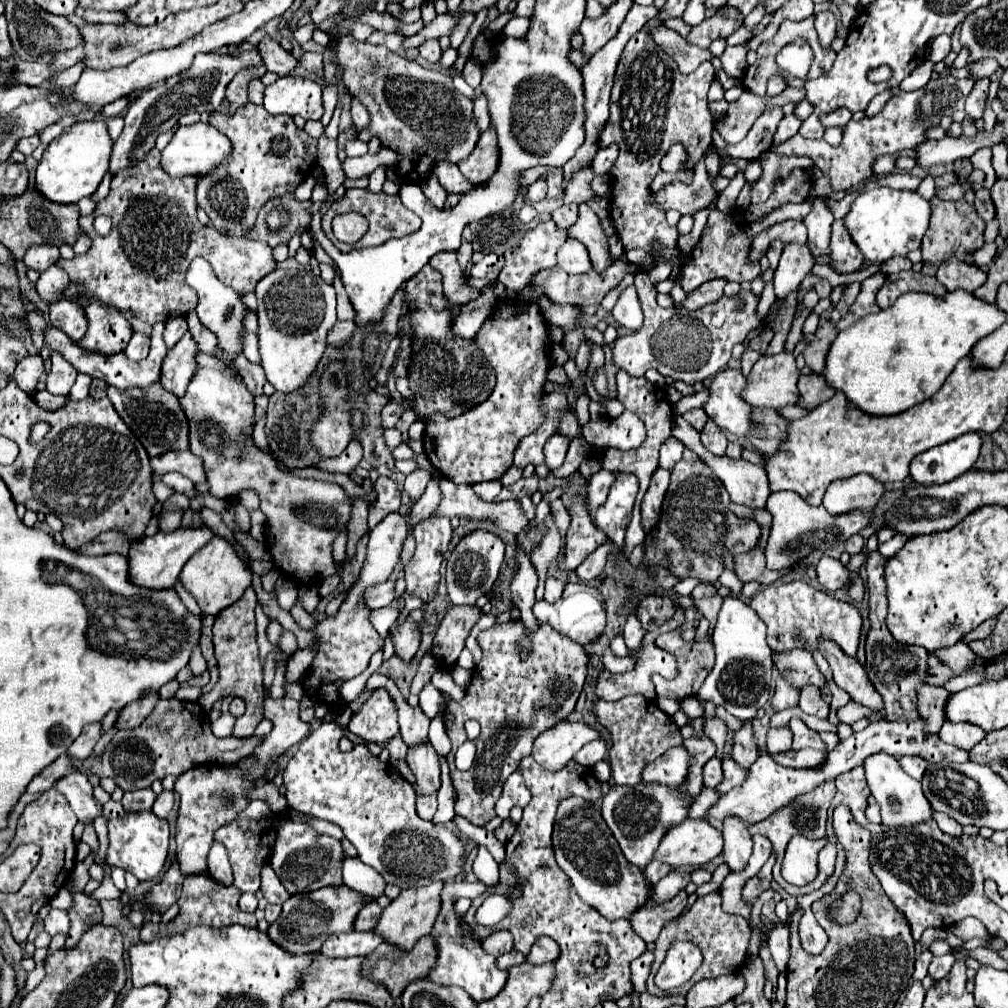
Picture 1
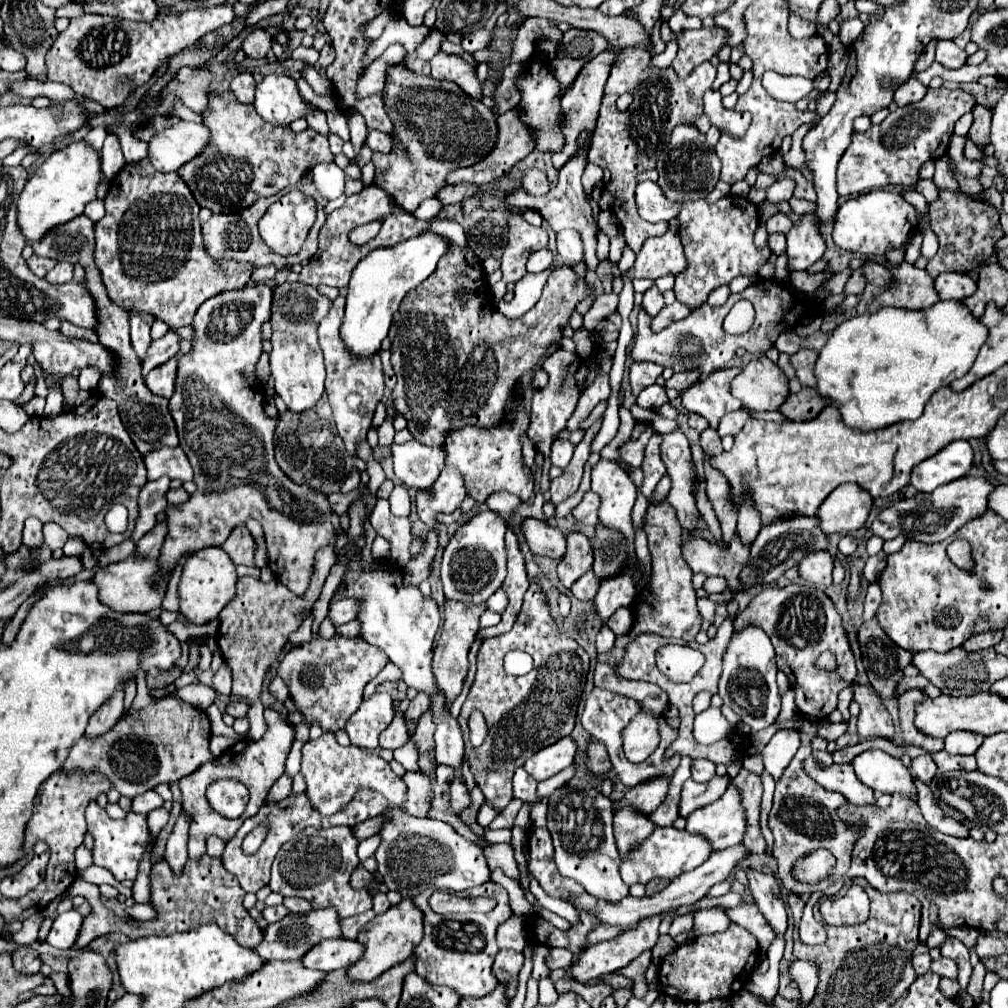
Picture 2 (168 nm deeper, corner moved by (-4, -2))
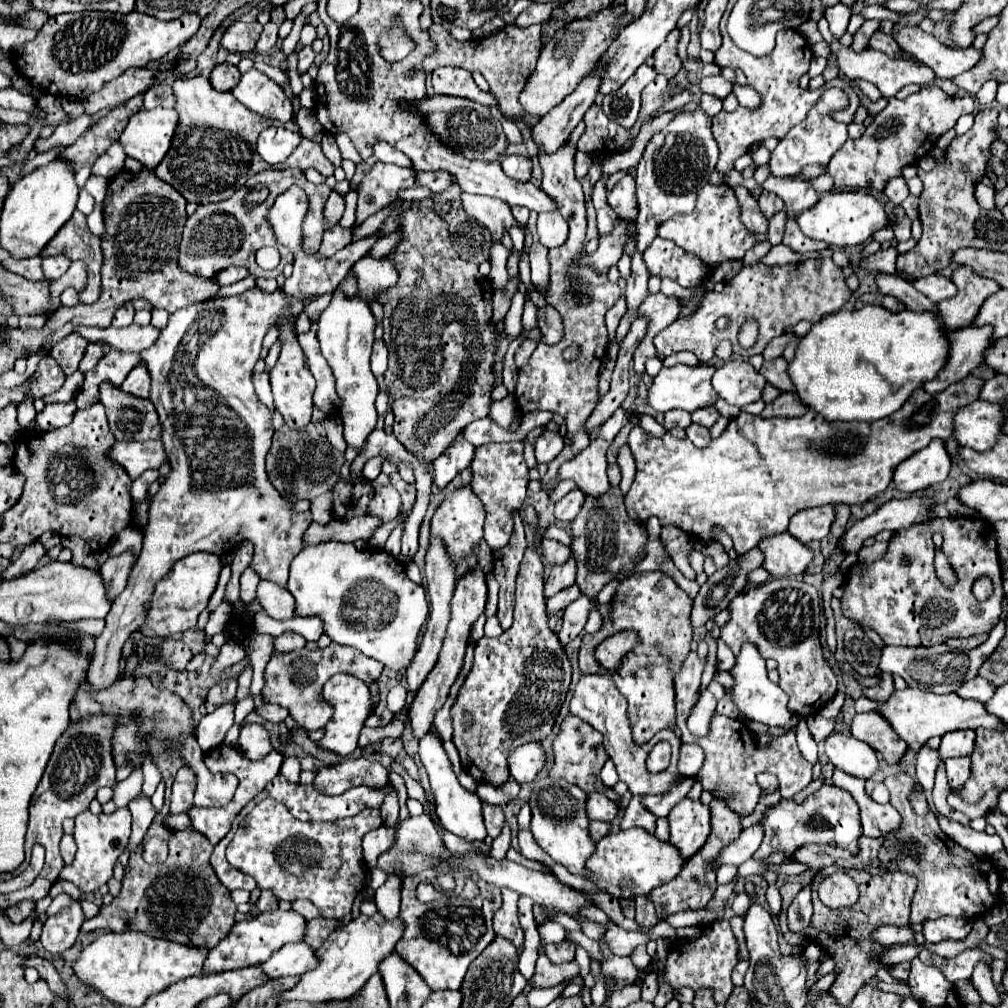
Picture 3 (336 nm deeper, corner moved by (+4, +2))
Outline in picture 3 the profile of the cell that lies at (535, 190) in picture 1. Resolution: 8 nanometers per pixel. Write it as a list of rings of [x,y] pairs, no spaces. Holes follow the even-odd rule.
[[[506,155],[502,159],[502,169],[508,177],[518,179],[518,181],[530,181],[530,173],[532,173],[532,161],[528,157],[522,155]]]

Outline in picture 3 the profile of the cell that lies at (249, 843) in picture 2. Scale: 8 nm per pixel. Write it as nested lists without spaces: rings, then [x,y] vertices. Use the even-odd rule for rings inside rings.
[[[274,799],[260,801],[240,823],[234,839],[226,849],[228,863],[252,875],[260,889],[272,889],[282,901],[308,899],[328,919],[350,915],[358,891],[364,887],[366,869],[362,865],[364,833],[382,825],[380,809],[366,807],[354,817],[340,823],[302,823],[294,819],[286,807]],[[314,845],[320,847],[314,853]]]

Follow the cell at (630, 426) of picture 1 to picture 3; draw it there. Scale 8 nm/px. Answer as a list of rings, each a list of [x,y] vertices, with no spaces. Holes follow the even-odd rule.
[[[966,377],[936,395],[926,395],[926,391],[918,389],[894,415],[872,423],[830,423],[822,419],[822,415],[818,415],[816,411],[808,411],[806,415],[796,419],[762,419],[758,415],[740,413],[728,423],[724,433],[718,439],[712,439],[710,445],[704,449],[694,447],[690,439],[676,439],[670,433],[668,437],[648,437],[644,429],[632,427],[628,445],[636,459],[638,471],[630,491],[624,497],[626,511],[636,523],[646,525],[648,517],[654,515],[660,519],[662,525],[674,525],[690,537],[696,535],[700,541],[714,541],[714,527],[720,527],[734,539],[734,551],[738,555],[744,555],[758,543],[758,539],[762,539],[762,535],[784,533],[790,517],[802,509],[838,503],[866,503],[868,499],[882,493],[892,481],[894,467],[900,461],[904,461],[918,449],[924,449],[932,439],[952,437],[950,421],[954,417],[954,411],[958,411],[958,407],[964,407],[966,403],[976,401],[982,383],[982,379]]]

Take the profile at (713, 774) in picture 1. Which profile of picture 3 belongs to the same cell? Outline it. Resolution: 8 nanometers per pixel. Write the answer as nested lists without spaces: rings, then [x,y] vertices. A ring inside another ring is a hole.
[[[682,743],[680,745],[680,761],[678,771],[686,777],[694,777],[698,773],[698,767],[704,763],[704,751],[696,743]]]

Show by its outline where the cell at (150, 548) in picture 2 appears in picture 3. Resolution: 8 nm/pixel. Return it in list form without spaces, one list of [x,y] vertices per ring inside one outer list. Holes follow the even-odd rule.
[[[124,553],[120,557],[110,557],[102,567],[100,567],[100,577],[104,581],[106,589],[106,599],[112,603],[126,587],[130,569],[132,569],[134,557],[130,553]]]

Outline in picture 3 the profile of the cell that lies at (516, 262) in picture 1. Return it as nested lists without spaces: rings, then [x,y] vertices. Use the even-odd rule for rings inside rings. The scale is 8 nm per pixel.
[[[462,193],[460,201],[466,215],[478,219],[484,227],[488,227],[496,235],[496,239],[502,237],[502,229],[510,229],[512,225],[518,225],[510,213],[510,207],[500,199]]]

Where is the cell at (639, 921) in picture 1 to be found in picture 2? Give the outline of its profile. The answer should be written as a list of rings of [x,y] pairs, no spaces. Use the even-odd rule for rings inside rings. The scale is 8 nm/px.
[[[654,915],[650,919],[642,919],[636,929],[628,929],[628,931],[620,933],[618,937],[614,937],[610,941],[600,941],[600,943],[588,947],[582,953],[582,959],[578,959],[576,965],[572,965],[572,977],[576,981],[590,981],[590,979],[596,979],[596,977],[604,975],[604,973],[612,973],[612,971],[618,971],[618,969],[626,967],[642,951],[652,949],[656,945],[656,941],[658,941],[658,927],[660,927],[662,919],[664,919],[664,915]]]

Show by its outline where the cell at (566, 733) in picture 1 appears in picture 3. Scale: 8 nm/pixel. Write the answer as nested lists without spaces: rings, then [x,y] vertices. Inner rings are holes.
[[[528,743],[522,747],[516,747],[508,755],[508,769],[510,777],[514,777],[520,785],[530,783],[544,767],[544,751],[540,743]]]

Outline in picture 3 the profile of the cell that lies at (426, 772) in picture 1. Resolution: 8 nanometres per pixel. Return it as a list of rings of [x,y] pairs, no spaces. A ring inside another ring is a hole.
[[[476,565],[474,569],[470,569],[468,573],[464,573],[456,581],[456,591],[454,591],[454,597],[452,597],[452,603],[450,603],[448,633],[446,633],[446,639],[444,639],[440,657],[436,661],[436,667],[428,673],[426,681],[418,689],[416,699],[414,699],[414,703],[412,703],[410,711],[408,711],[408,717],[412,721],[412,729],[414,729],[414,735],[416,737],[422,737],[422,735],[428,733],[436,711],[444,705],[450,687],[452,687],[452,683],[456,681],[456,677],[458,677],[458,673],[462,669],[464,653],[466,653],[466,647],[468,647],[468,637],[470,637],[470,627],[484,613],[484,605],[486,605],[486,579],[484,579],[482,569]]]

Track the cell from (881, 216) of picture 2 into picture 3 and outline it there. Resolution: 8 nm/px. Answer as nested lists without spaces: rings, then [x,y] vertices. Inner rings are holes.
[[[830,191],[822,195],[814,207],[796,213],[794,219],[806,237],[826,241],[836,247],[860,245],[872,233],[886,225],[886,213],[882,203],[878,203],[872,195],[864,191]]]

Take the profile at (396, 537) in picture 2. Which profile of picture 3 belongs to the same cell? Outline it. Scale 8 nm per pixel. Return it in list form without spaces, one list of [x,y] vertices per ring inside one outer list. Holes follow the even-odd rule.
[[[380,487],[380,491],[374,495],[374,503],[370,503],[370,513],[378,515],[384,523],[394,521],[400,513],[400,493],[392,487]]]

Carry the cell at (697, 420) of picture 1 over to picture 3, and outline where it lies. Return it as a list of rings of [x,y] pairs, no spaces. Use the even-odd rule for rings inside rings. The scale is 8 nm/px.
[[[679,409],[668,411],[668,413],[664,413],[664,423],[662,423],[662,427],[664,427],[666,431],[670,431],[672,427],[682,427],[682,429],[686,429],[686,427],[690,427],[690,413]]]

